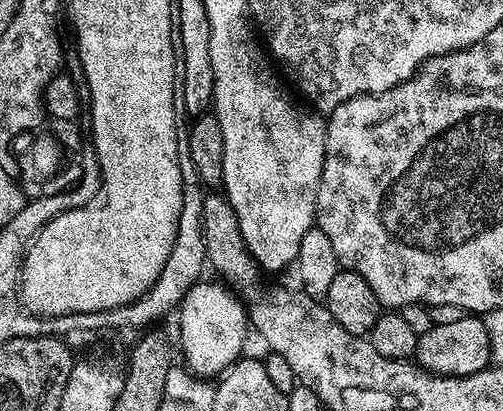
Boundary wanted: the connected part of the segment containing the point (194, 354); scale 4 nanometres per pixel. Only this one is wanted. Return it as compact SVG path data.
M197 281L193 283L191 290L184 296L184 300L178 307L180 313L180 347L184 350L183 362L193 375L201 377L219 376L228 370L237 359L245 354L244 342L248 339L248 331L250 335L250 315L230 292L227 291L225 284L220 281L218 283L204 283L205 281Z

